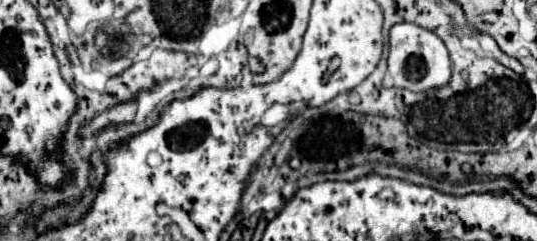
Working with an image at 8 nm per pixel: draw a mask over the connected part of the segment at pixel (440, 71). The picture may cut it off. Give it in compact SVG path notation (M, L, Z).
M395 24L389 34L389 68L387 80L395 88L405 88L411 92L425 92L431 88L447 86L451 80L449 52L439 36L415 24Z

